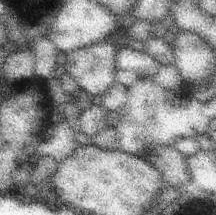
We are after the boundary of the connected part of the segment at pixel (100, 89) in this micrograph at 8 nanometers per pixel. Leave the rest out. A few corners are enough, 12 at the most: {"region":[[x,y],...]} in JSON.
{"region":[[105,40],[63,54],[61,64],[97,100],[115,82],[117,50]]}

